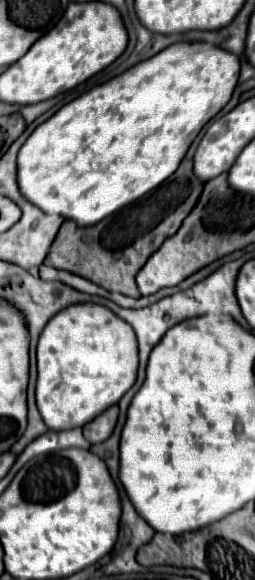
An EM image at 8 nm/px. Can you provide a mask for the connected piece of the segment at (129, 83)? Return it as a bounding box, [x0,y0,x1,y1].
[17,42,239,226]

